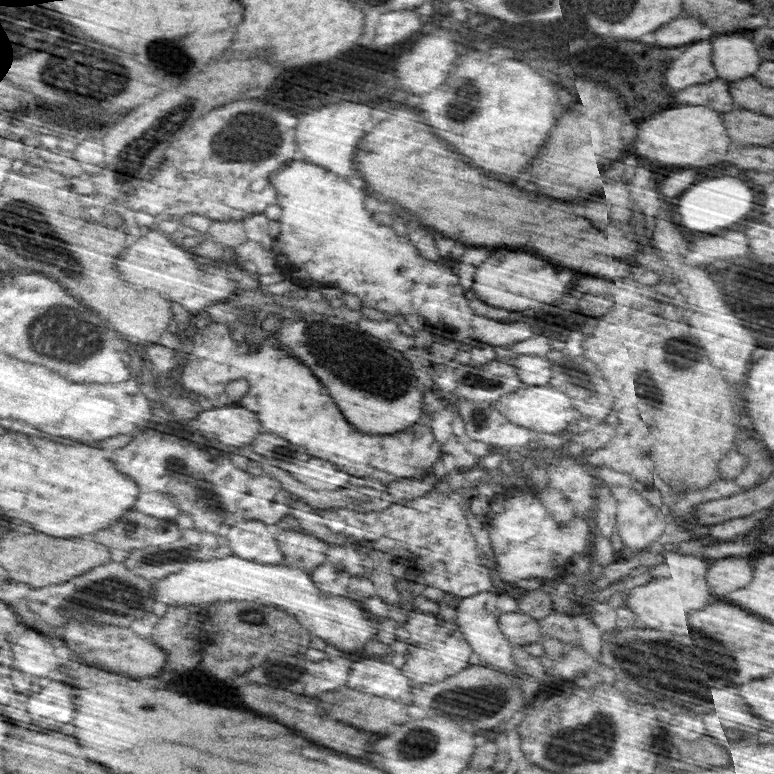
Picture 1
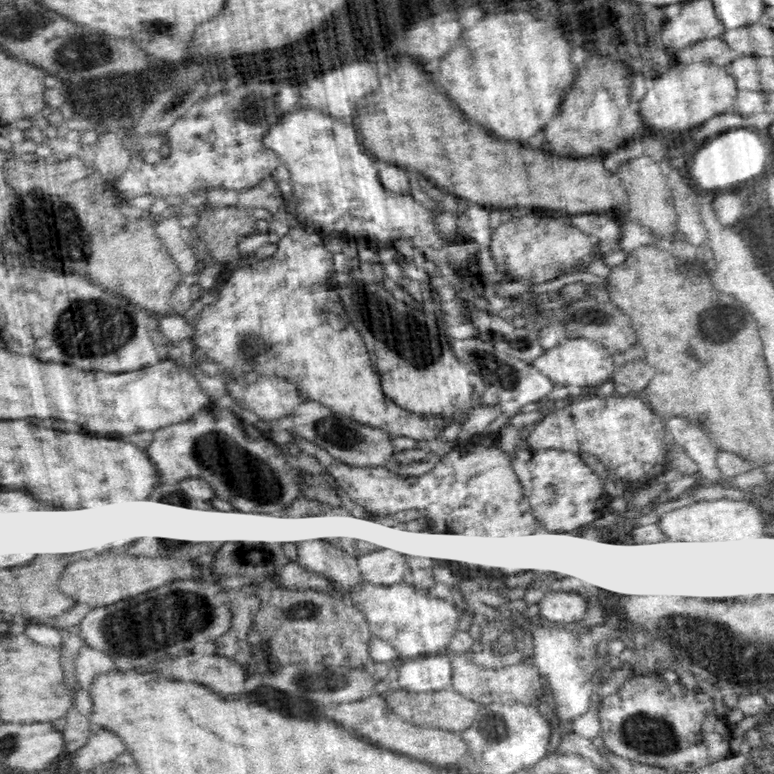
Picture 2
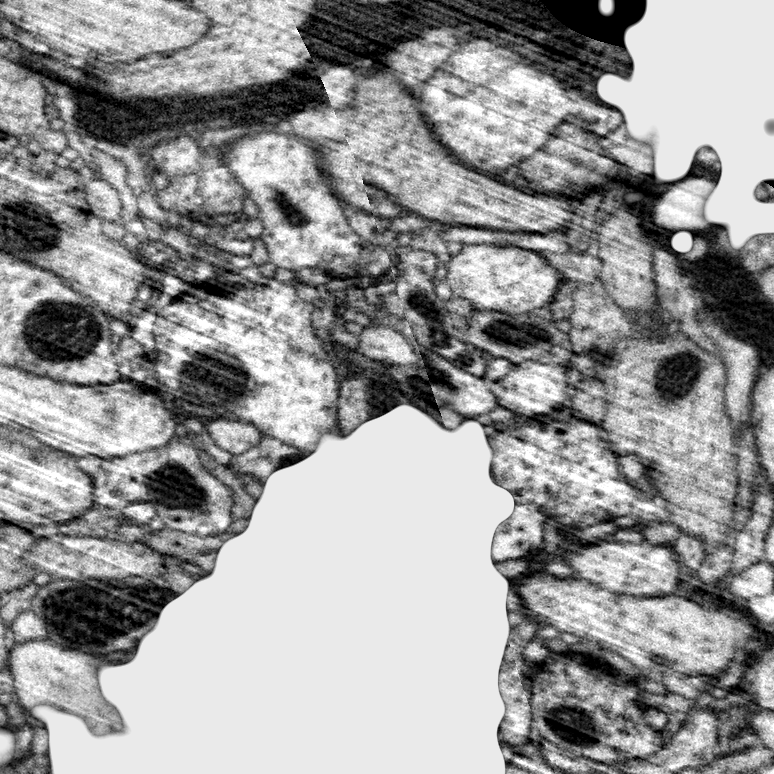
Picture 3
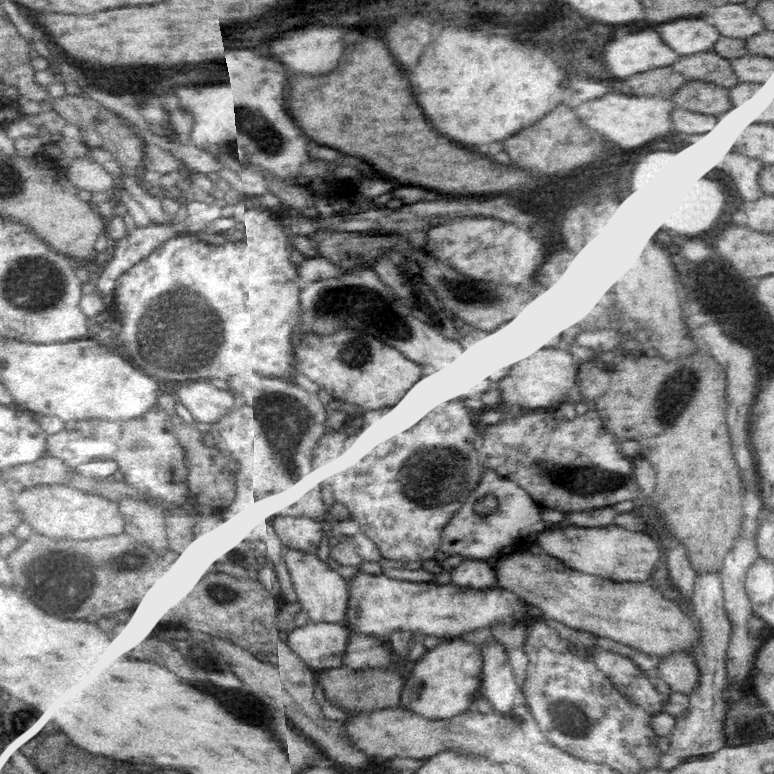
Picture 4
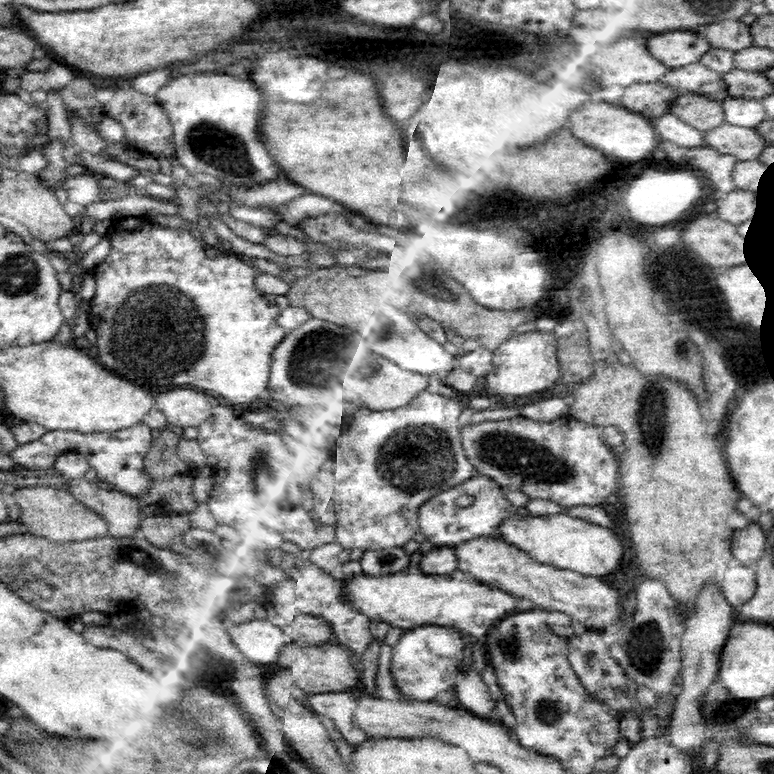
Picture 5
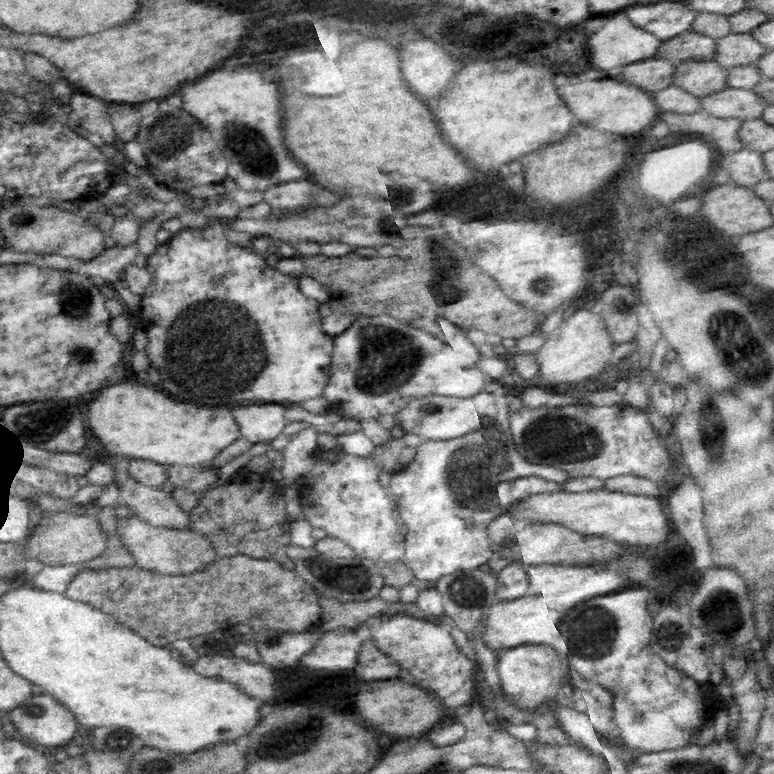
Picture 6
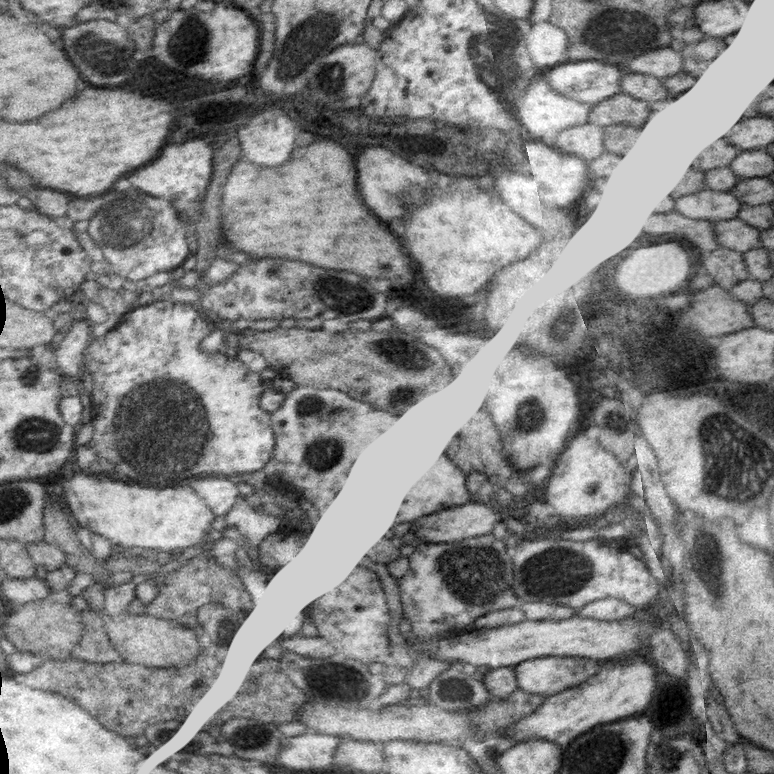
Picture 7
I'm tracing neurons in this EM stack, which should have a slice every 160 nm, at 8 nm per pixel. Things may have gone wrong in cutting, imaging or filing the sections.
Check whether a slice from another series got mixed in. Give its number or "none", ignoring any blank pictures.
none

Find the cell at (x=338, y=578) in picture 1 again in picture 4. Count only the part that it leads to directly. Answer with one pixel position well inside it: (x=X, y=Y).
(x=307, y=534)

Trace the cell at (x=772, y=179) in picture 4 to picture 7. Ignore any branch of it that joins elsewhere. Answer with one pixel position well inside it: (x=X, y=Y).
(x=736, y=235)

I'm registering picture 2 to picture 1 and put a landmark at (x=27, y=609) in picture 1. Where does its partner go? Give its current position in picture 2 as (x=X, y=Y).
(x=84, y=636)

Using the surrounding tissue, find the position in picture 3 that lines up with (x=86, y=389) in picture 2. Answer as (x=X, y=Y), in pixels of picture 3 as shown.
(x=52, y=398)

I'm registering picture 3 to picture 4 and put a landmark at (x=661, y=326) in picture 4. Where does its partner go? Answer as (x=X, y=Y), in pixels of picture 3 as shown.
(x=652, y=327)

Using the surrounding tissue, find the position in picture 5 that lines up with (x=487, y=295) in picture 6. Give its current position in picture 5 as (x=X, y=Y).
(x=449, y=301)

